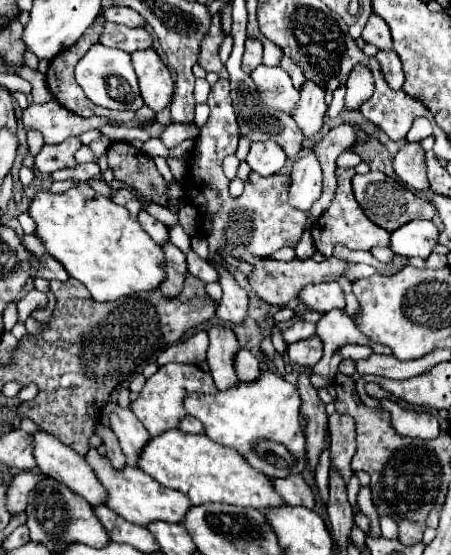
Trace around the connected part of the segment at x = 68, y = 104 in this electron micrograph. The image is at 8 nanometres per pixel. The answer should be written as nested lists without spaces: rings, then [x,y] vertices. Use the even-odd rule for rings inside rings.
[[[98,16],[96,22],[86,30],[86,36],[80,38],[80,42],[74,48],[60,52],[58,58],[50,62],[50,68],[46,72],[46,82],[52,96],[70,112],[80,114],[80,116],[112,116],[114,118],[112,110],[92,104],[86,98],[84,90],[74,80],[74,66],[82,58],[82,54],[86,54],[86,50],[98,42],[102,24],[104,24],[104,18]]]

